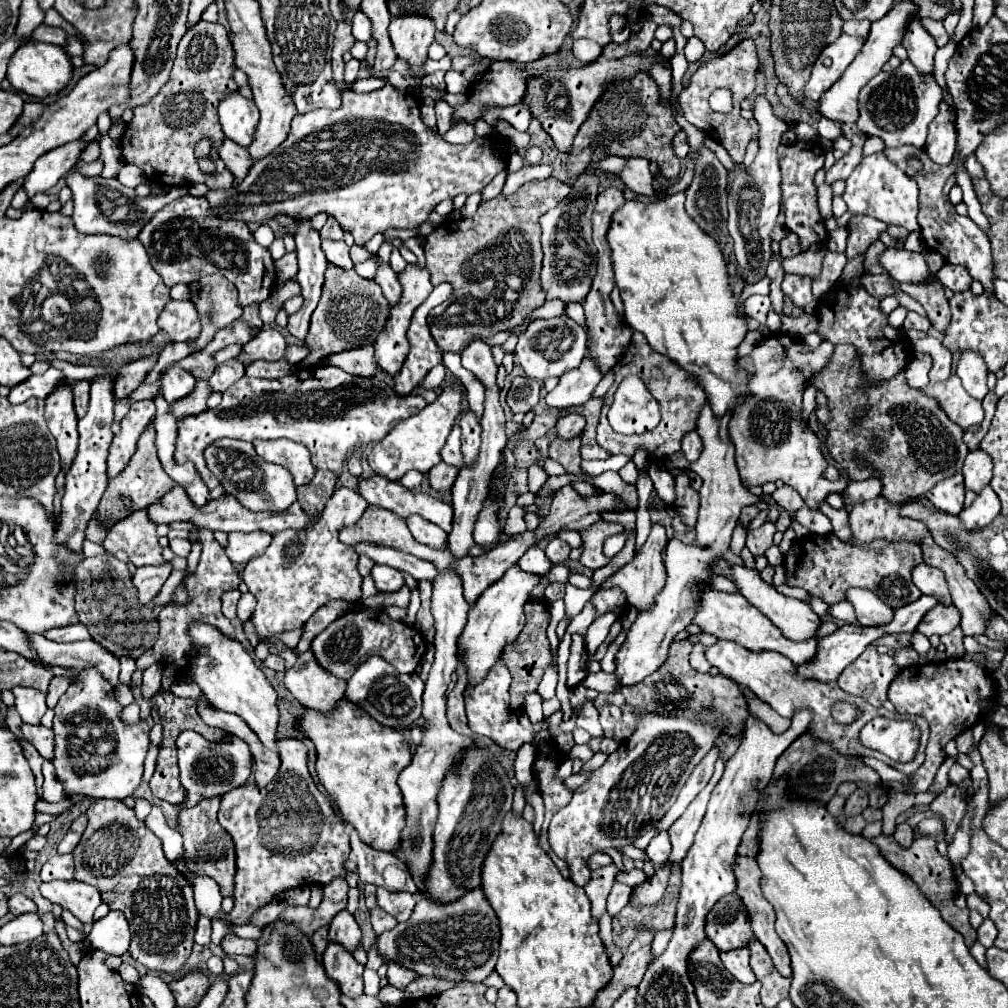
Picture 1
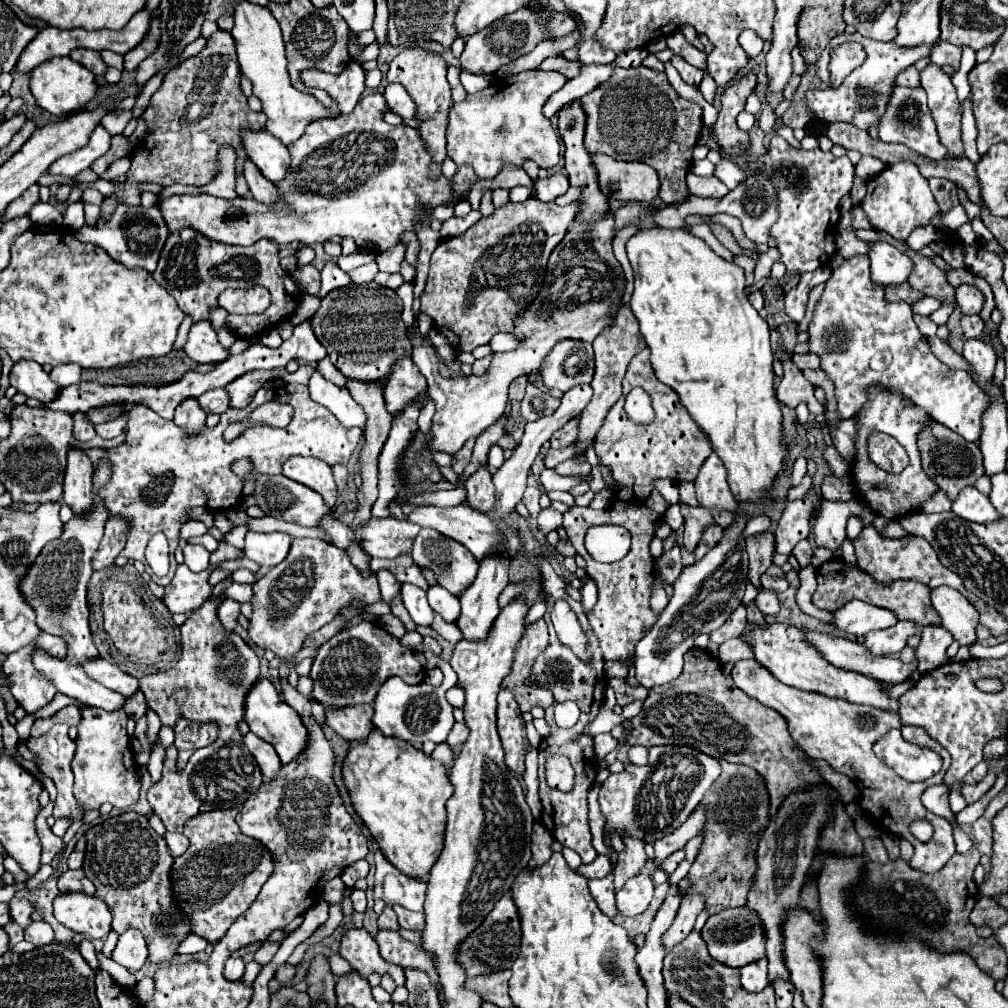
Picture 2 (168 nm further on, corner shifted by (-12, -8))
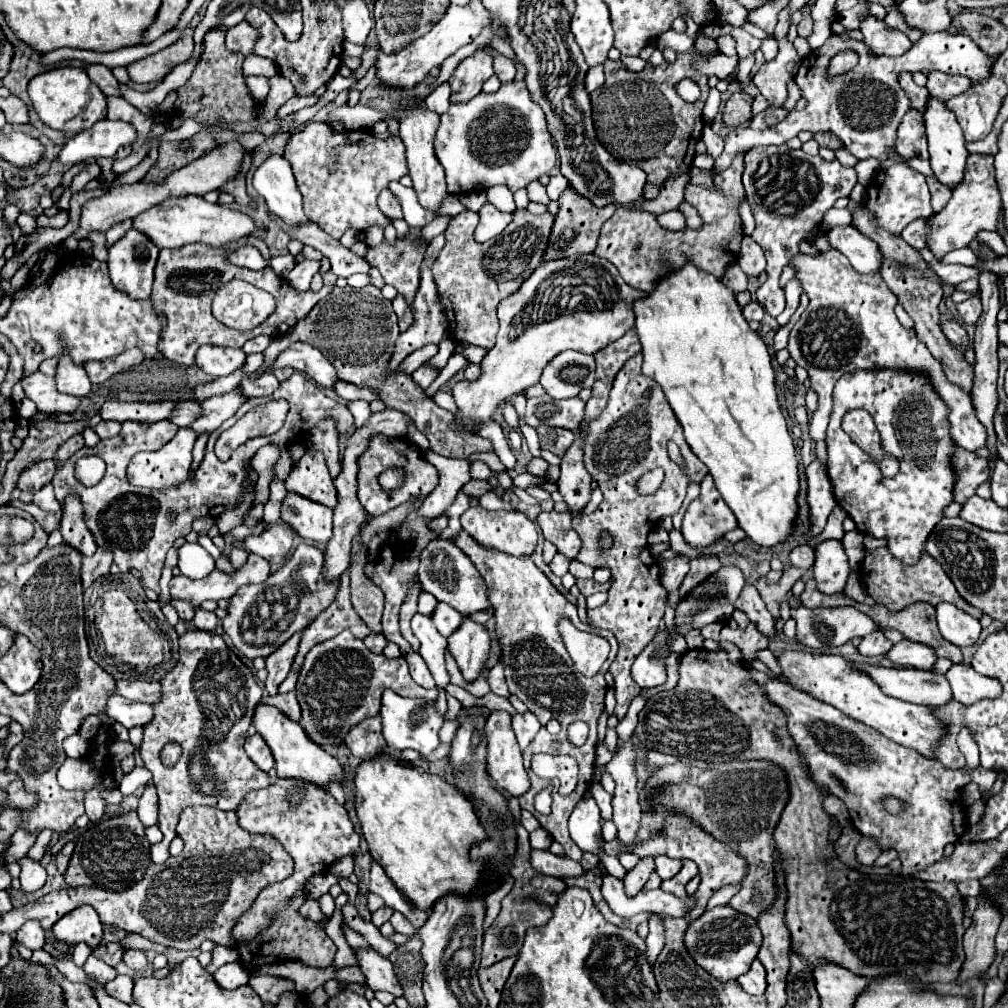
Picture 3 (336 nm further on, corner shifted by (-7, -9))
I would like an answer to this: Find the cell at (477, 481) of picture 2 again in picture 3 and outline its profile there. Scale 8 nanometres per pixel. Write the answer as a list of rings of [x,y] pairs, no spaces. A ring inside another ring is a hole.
[[[482,507],[468,509],[462,515],[462,527],[480,545],[484,545],[488,549],[496,549],[496,551],[508,553],[508,555],[516,555],[516,557],[532,555],[532,551],[536,549],[536,543],[538,543],[538,529],[536,529],[536,525],[524,513],[517,510],[486,511]]]

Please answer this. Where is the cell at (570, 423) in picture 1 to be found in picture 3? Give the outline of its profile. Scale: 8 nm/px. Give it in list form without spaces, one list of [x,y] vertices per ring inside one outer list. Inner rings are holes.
[[[542,457],[532,459],[532,461],[526,465],[526,471],[532,473],[532,475],[536,475],[536,477],[544,477],[546,471],[548,471],[548,463],[546,463]]]

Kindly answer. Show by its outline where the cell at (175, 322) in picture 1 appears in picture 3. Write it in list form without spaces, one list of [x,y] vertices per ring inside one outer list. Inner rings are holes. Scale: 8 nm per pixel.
[[[200,347],[196,355],[196,365],[212,375],[212,377],[226,377],[240,369],[246,361],[246,353],[242,349],[228,349],[228,347]]]

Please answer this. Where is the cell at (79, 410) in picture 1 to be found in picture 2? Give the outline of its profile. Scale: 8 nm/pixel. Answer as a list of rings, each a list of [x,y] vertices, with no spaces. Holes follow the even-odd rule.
[[[75,412],[75,414],[73,414],[73,420],[75,420],[73,438],[75,438],[77,442],[89,442],[91,438],[97,436],[95,426],[89,422],[89,418],[87,418],[85,412]]]

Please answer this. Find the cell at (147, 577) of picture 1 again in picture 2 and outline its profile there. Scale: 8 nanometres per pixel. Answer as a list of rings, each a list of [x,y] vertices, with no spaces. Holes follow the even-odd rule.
[[[179,564],[175,578],[169,586],[165,586],[163,604],[169,608],[171,614],[197,610],[205,602],[205,598],[211,596],[213,590],[213,586],[207,584],[207,578],[209,570],[195,574],[185,564]]]

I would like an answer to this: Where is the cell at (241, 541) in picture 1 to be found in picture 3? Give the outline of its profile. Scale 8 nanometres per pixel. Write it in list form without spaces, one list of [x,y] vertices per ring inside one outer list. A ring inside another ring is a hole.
[[[274,523],[262,535],[248,537],[246,547],[270,563],[284,563],[290,555],[294,529],[288,523]]]

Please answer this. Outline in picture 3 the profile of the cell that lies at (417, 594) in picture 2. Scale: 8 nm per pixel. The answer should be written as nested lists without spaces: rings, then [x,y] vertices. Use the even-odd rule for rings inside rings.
[[[416,613],[412,619],[412,631],[420,641],[420,657],[424,659],[428,671],[432,673],[436,687],[446,689],[446,685],[450,683],[450,675],[446,671],[446,637],[442,637],[438,633],[438,629],[434,627],[432,619],[426,615]]]

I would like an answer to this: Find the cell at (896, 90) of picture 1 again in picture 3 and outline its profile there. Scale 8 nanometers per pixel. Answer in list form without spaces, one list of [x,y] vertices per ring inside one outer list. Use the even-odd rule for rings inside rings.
[[[910,109],[900,127],[898,127],[898,139],[896,139],[896,151],[904,159],[920,157],[928,159],[928,145],[926,145],[926,131],[924,131],[924,119],[916,109]]]

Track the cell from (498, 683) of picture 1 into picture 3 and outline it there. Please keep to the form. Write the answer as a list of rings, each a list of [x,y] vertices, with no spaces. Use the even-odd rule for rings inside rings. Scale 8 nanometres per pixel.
[[[492,711],[486,719],[486,771],[498,791],[520,797],[530,789],[530,779],[522,765],[522,753],[510,725],[510,713]]]

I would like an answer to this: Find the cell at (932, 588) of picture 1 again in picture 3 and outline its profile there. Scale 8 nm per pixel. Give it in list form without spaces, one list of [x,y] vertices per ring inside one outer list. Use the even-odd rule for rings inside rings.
[[[942,603],[936,607],[936,619],[940,635],[956,647],[974,645],[980,637],[982,625],[972,615],[966,615],[958,607],[950,603]]]

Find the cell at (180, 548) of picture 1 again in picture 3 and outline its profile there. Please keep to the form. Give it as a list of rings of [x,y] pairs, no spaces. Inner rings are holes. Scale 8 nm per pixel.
[[[184,543],[180,547],[178,569],[190,579],[202,579],[214,571],[214,559],[202,545]]]

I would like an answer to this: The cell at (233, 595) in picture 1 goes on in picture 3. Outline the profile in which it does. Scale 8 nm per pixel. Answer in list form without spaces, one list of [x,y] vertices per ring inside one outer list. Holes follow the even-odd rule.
[[[196,609],[196,615],[192,619],[192,625],[200,631],[212,631],[218,625],[218,617],[214,613],[208,613],[204,609]]]

